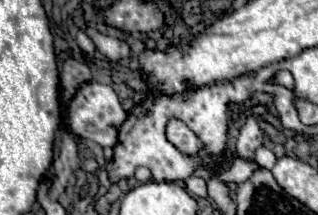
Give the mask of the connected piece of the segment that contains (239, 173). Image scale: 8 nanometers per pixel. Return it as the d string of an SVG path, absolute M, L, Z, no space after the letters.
M236 159L234 165L230 167L230 171L222 173L222 179L226 183L243 183L252 176L253 172L259 167L255 161L248 159Z

